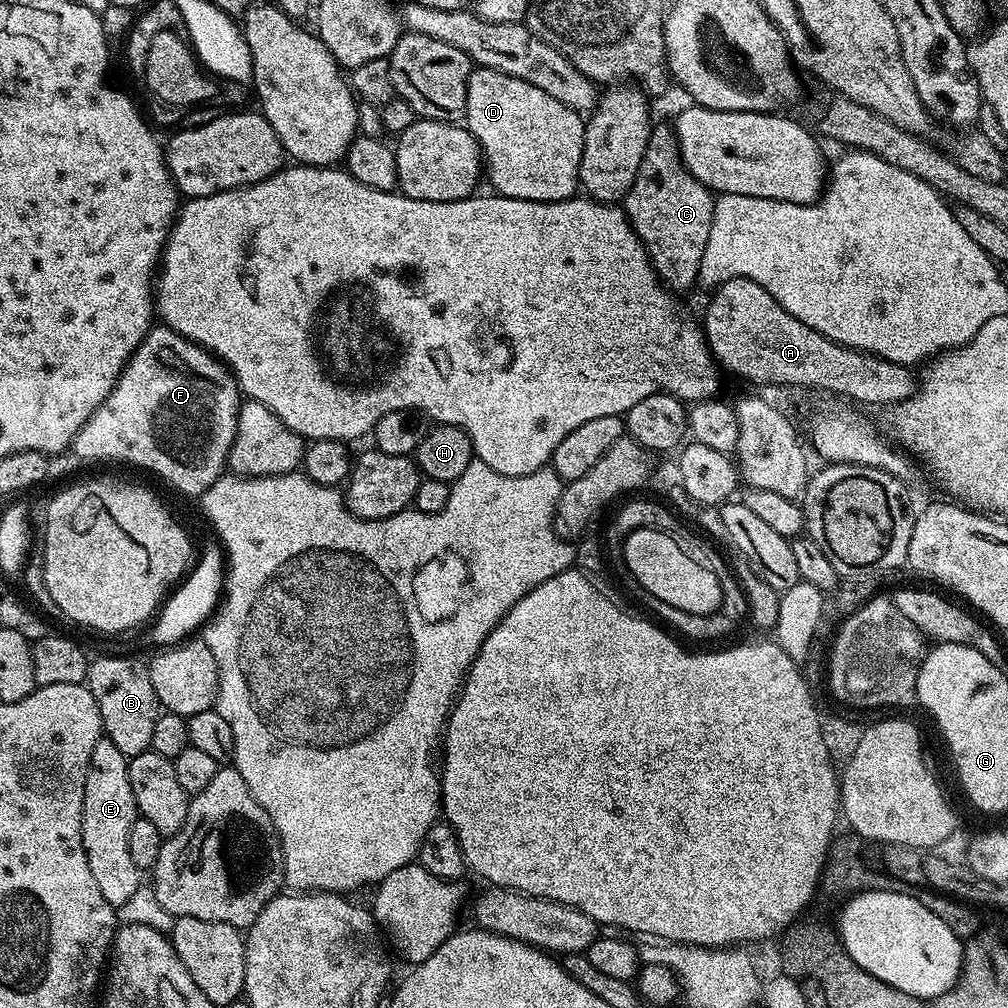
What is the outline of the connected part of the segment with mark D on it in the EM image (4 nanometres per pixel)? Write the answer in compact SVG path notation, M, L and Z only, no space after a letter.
M477 67L468 79L463 119L472 137L480 144L486 180L496 187L493 189L499 195L519 200L537 200L543 204L555 200L571 200L577 195L586 123L581 113L570 110L570 106L562 106L558 98L550 98L546 90L538 90L538 86L522 82L522 78L510 78L510 74Z

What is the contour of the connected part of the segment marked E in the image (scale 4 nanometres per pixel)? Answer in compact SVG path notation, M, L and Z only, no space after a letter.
M106 738L94 742L94 754L90 754L90 766L86 774L84 787L84 817L82 818L82 842L86 850L86 862L90 862L90 874L94 874L94 882L98 882L98 890L102 890L102 898L110 902L115 909L120 909L124 902L133 897L134 892L142 885L142 869L134 866L130 859L130 825L136 821L136 799L134 790L130 790L130 770L128 769L129 757L114 746Z

